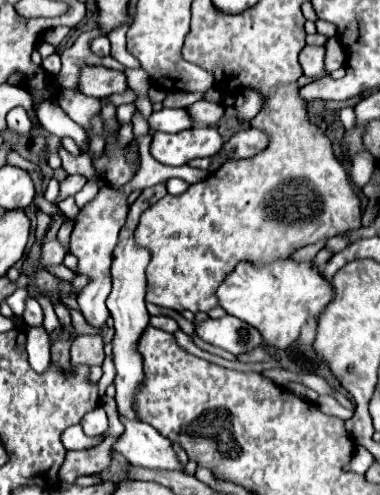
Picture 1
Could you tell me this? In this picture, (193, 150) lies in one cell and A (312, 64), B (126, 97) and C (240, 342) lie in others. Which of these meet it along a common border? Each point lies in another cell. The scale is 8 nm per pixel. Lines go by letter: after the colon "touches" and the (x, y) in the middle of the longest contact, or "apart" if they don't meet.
A: apart
B: apart
C: apart

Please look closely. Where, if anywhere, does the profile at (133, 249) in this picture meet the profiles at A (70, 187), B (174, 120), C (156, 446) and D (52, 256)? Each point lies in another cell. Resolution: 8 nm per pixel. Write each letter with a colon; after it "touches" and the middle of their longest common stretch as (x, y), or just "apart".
A: apart
B: apart
C: touches (127, 418)
D: apart

